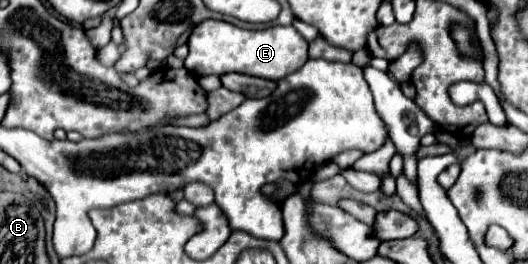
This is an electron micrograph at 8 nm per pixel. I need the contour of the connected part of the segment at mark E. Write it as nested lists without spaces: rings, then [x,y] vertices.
[[[206,20],[206,22],[200,22],[194,26],[194,30],[188,38],[188,48],[190,48],[190,52],[184,60],[184,64],[196,76],[204,76],[204,74],[220,76],[226,72],[244,72],[244,74],[252,74],[252,76],[260,76],[260,78],[268,78],[268,80],[280,80],[280,78],[296,72],[308,60],[308,42],[294,30],[294,26],[276,26],[276,28],[268,28],[268,30],[244,30],[244,28],[238,28],[224,20]]]

